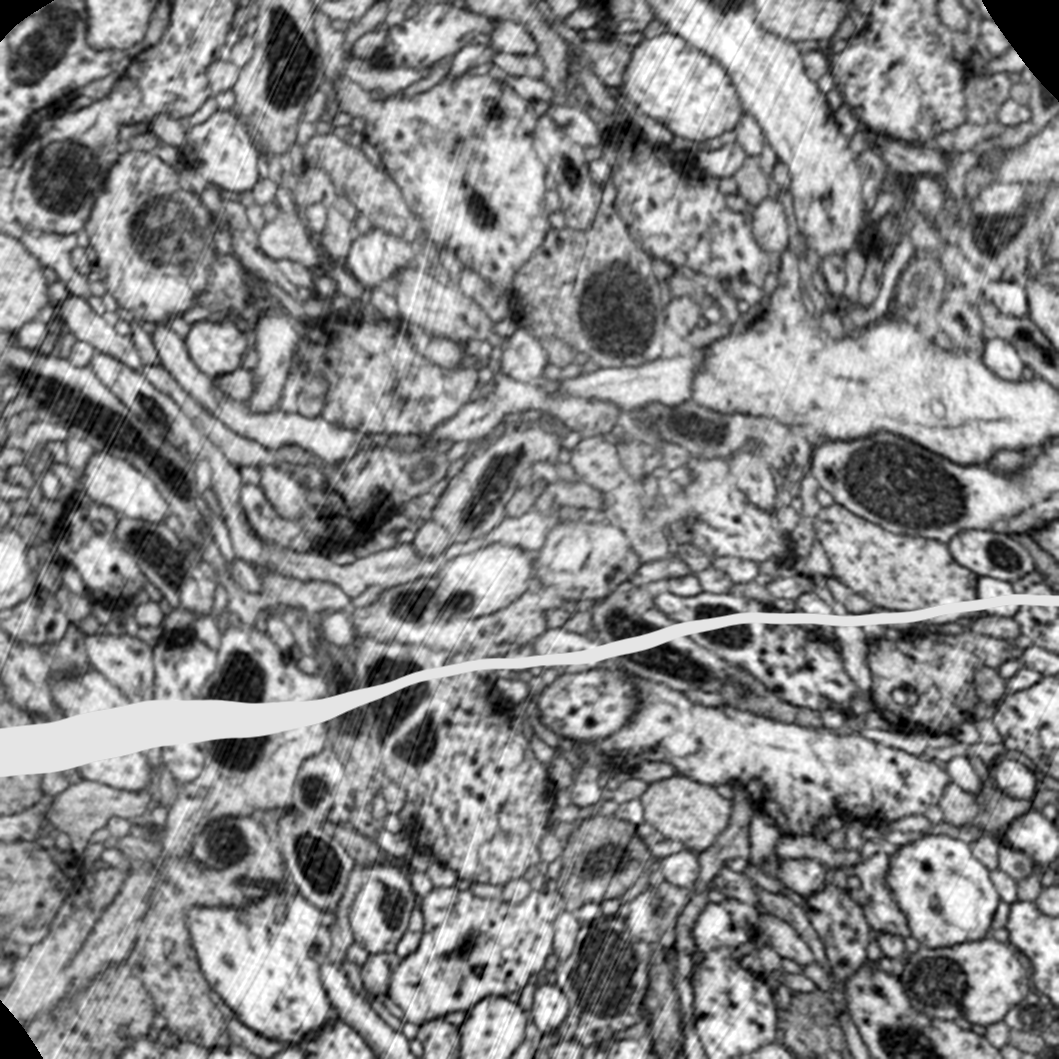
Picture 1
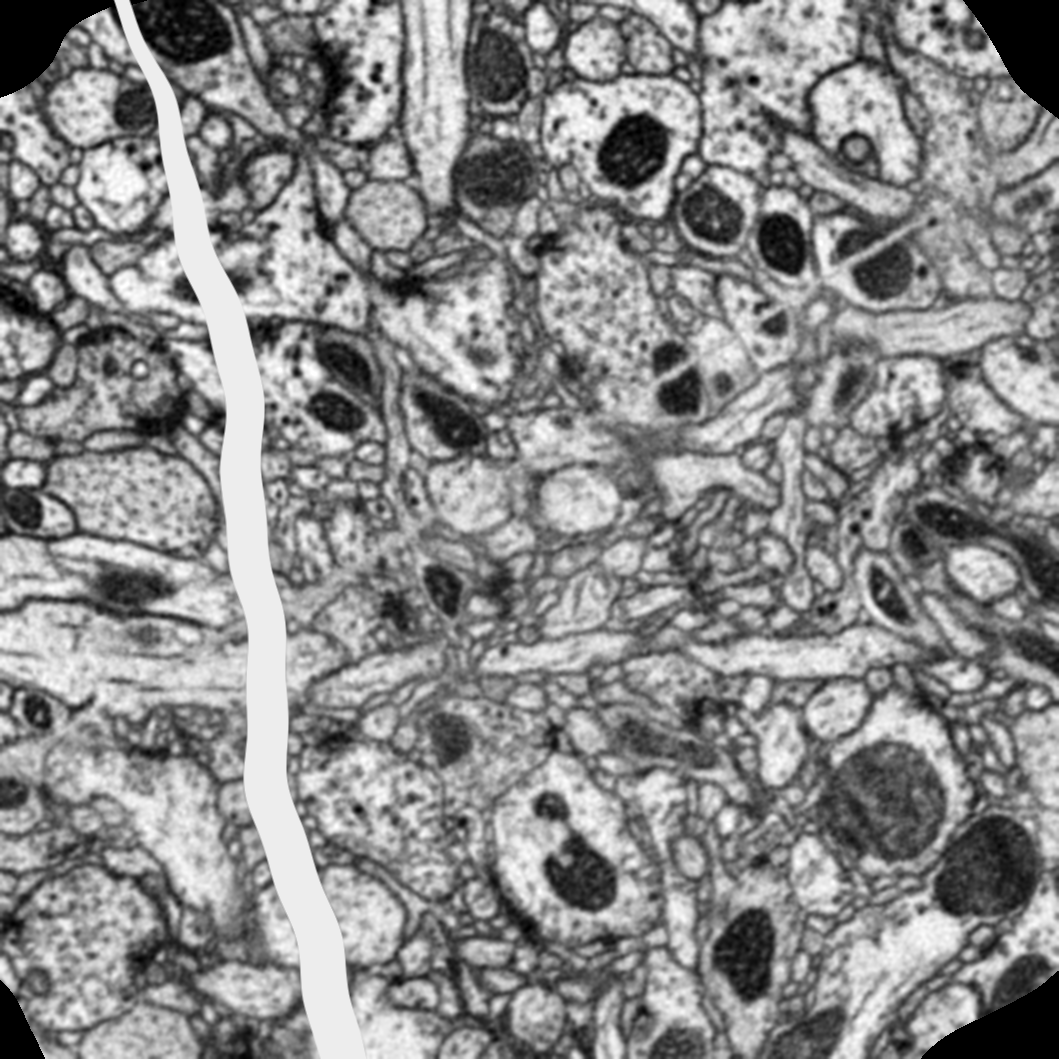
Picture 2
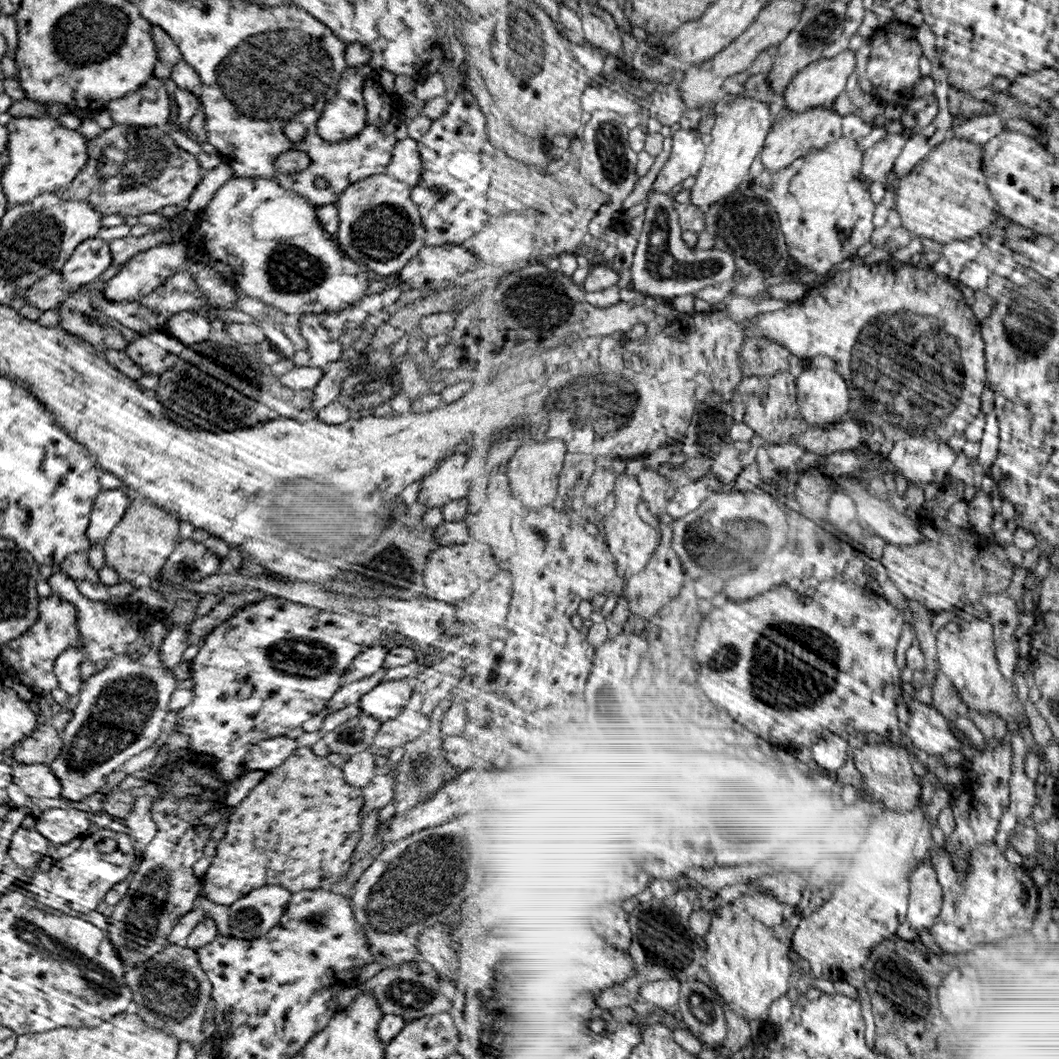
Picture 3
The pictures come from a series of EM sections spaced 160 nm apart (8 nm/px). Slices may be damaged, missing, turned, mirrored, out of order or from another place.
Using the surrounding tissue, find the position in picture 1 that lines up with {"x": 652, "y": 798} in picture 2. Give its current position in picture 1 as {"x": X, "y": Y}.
{"x": 395, "y": 249}

